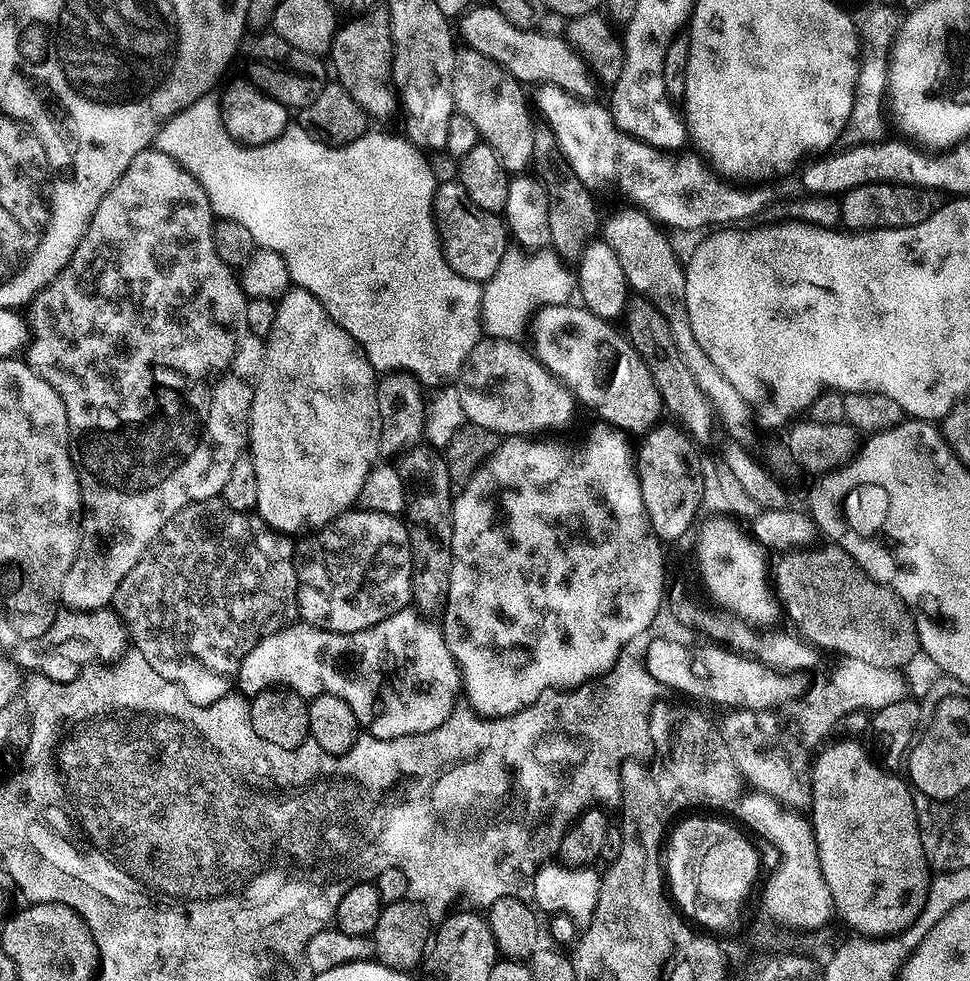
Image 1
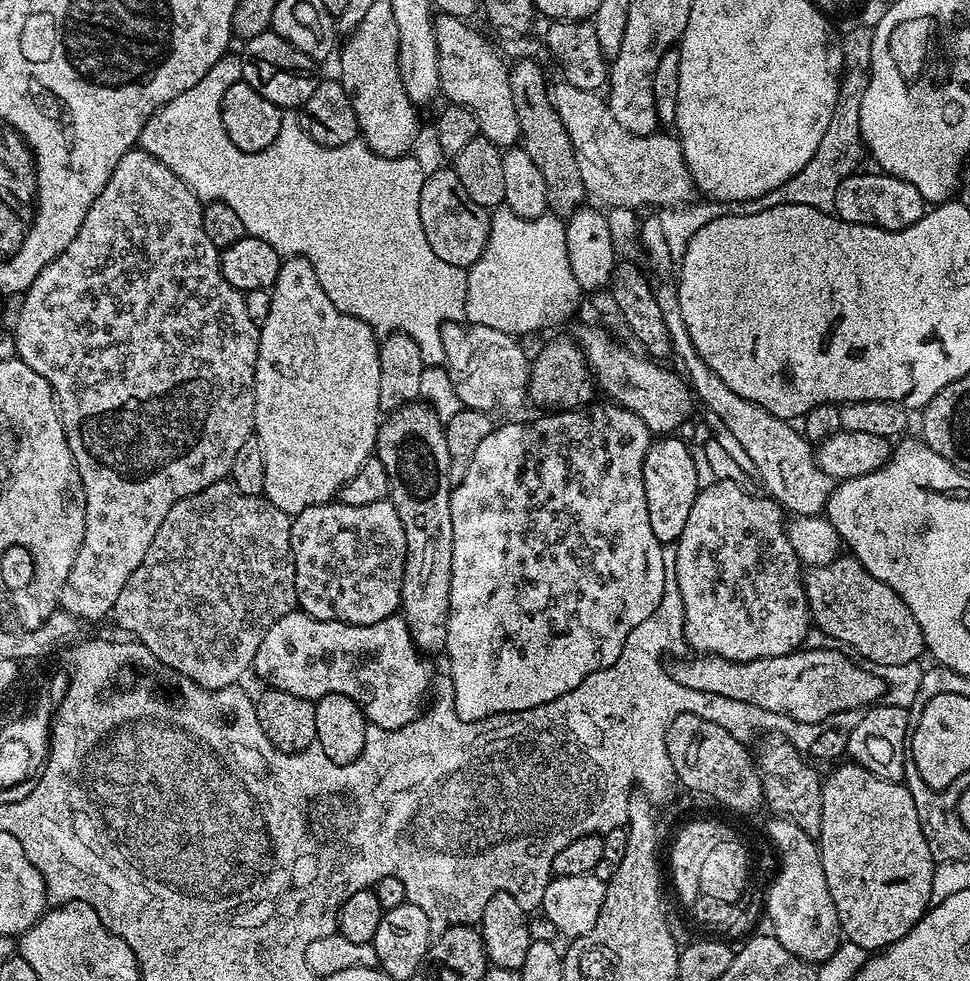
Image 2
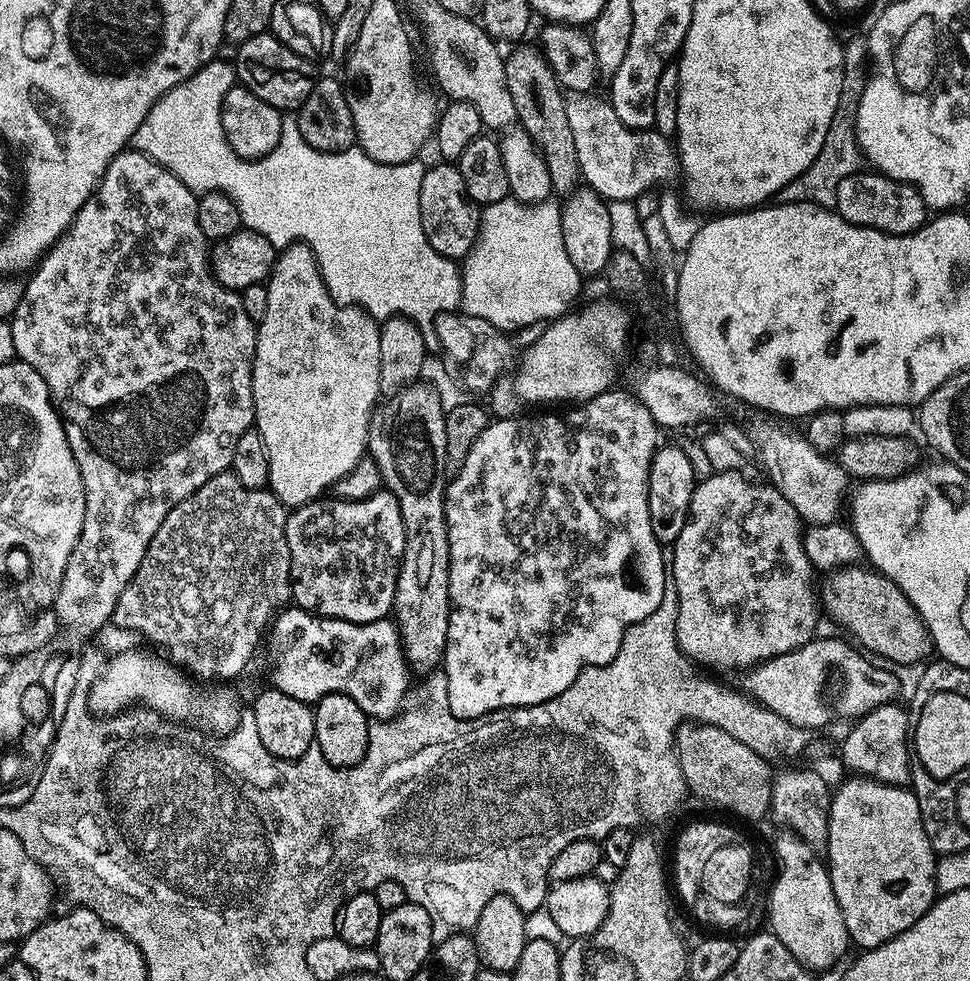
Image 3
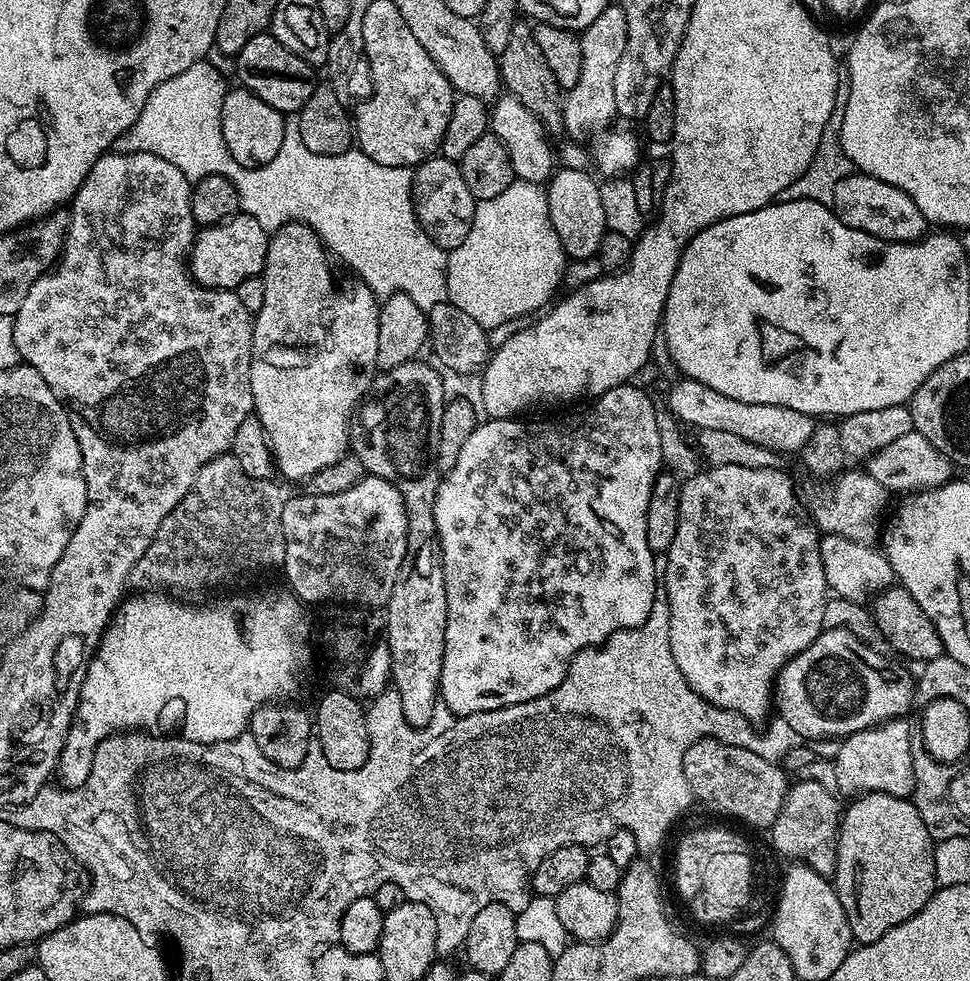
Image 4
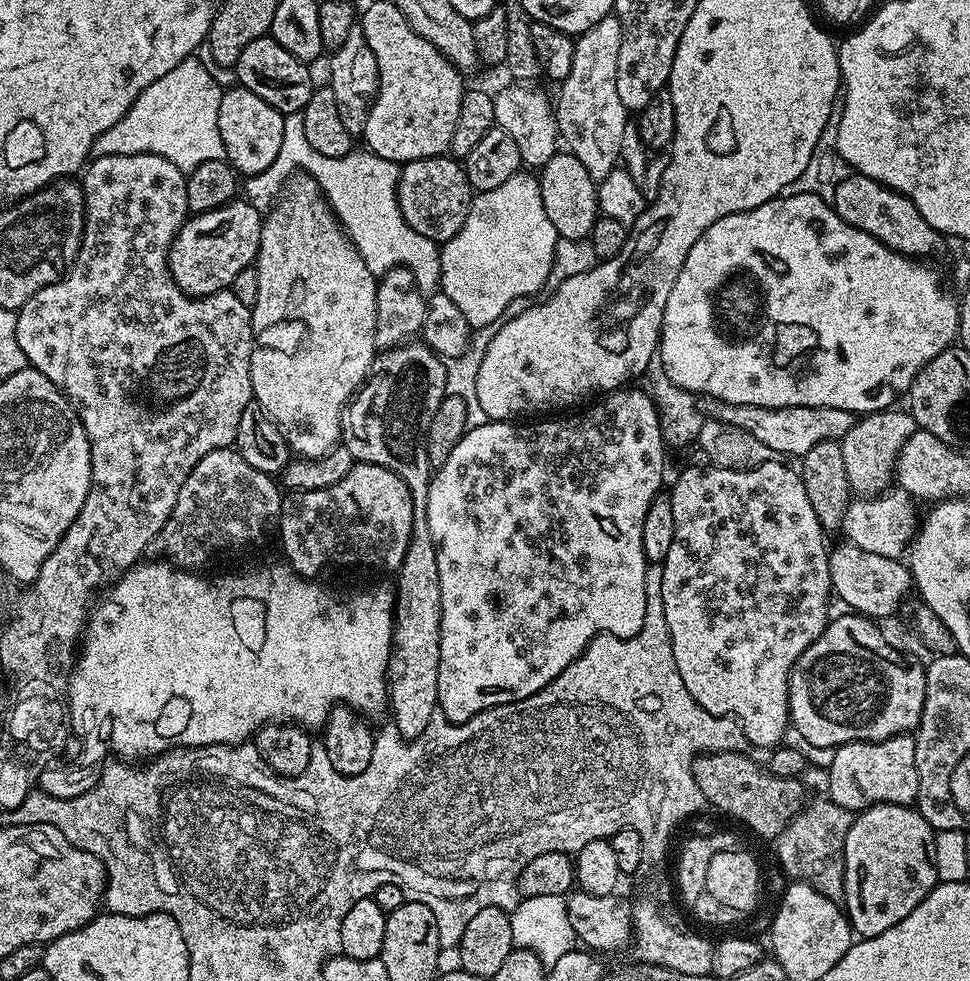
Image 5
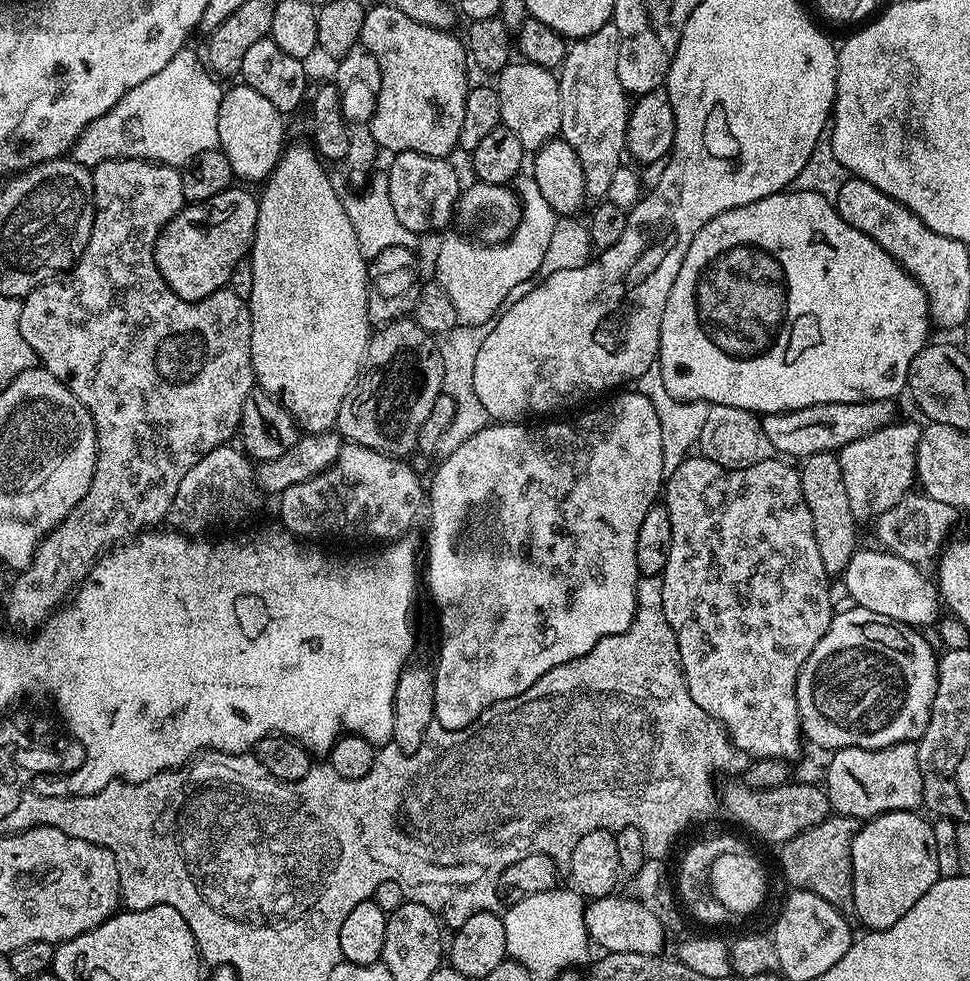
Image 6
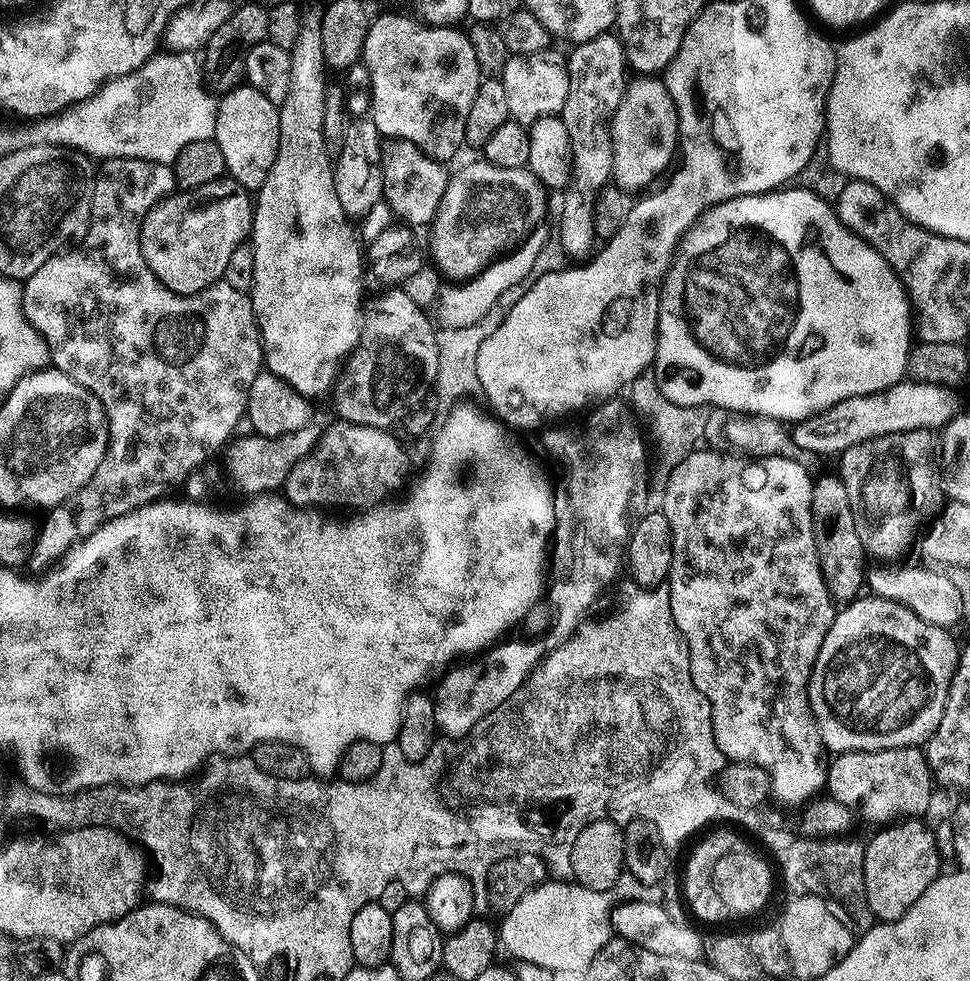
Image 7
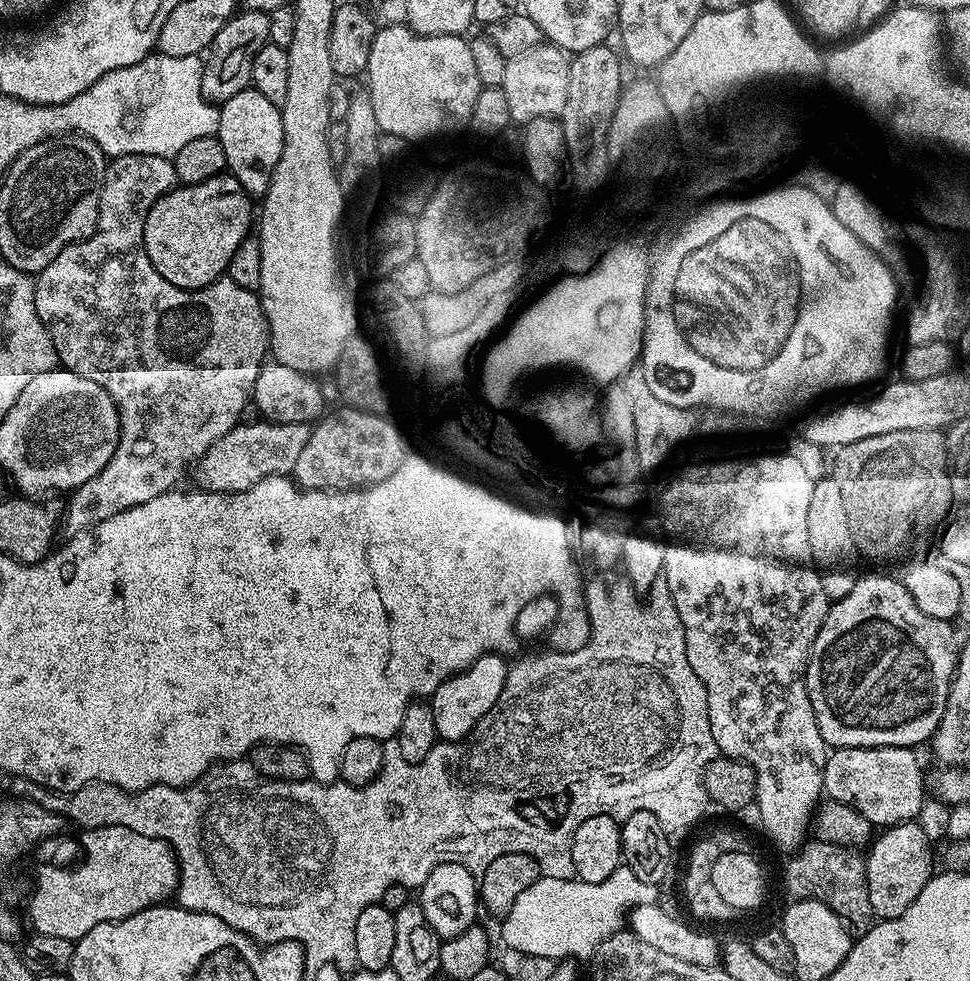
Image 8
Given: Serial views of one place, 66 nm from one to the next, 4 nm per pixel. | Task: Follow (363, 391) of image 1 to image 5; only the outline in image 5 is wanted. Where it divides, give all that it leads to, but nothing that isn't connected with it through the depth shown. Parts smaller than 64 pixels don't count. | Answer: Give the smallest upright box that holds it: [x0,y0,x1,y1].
[250,174,378,461]

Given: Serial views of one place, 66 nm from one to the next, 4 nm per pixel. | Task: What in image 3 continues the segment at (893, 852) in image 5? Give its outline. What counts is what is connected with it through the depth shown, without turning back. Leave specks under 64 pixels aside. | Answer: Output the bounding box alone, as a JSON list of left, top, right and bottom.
[826,778,938,950]

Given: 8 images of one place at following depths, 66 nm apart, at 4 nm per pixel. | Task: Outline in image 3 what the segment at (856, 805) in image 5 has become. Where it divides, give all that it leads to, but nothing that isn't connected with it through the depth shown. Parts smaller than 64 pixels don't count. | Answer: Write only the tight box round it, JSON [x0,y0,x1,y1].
[840,703,910,786]

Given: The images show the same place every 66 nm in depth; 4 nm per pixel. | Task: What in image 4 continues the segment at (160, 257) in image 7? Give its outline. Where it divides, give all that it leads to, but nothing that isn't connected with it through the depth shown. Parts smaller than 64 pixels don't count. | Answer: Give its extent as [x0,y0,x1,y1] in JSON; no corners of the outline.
[186,214,270,290]

